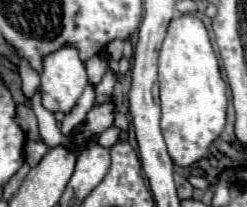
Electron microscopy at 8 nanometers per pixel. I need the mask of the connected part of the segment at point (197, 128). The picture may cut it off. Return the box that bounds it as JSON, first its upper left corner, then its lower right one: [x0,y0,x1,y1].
[159,16,227,166]

